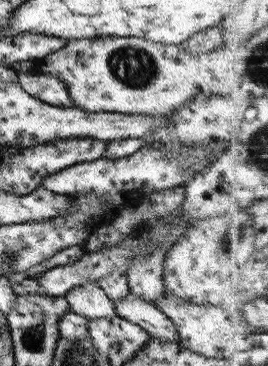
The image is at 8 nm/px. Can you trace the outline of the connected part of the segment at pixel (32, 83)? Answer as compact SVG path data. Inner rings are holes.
M20 72L17 73L17 79L26 94L37 98L40 102L46 102L51 106L72 107L70 97L61 80L46 74Z

